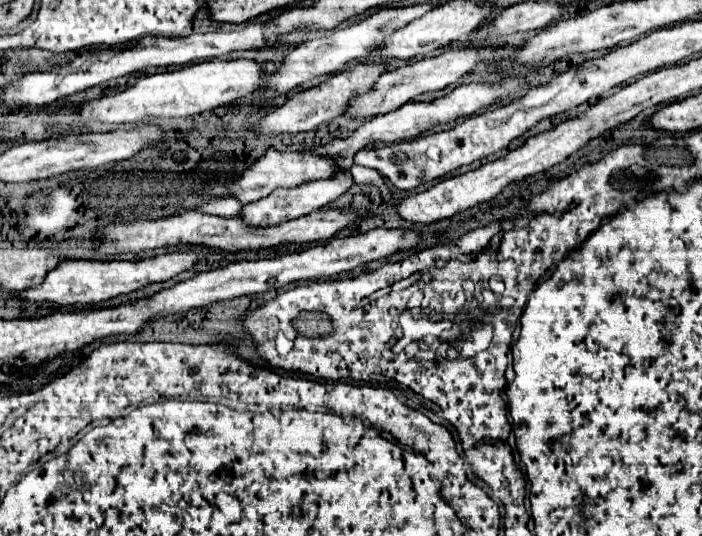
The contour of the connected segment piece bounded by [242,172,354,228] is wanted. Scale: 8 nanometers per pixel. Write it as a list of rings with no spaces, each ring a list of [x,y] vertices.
[[[342,172],[342,174],[336,174],[334,178],[330,180],[316,180],[316,182],[310,182],[310,184],[304,184],[302,188],[278,188],[274,194],[258,200],[258,202],[252,202],[252,204],[246,204],[242,206],[242,222],[244,226],[248,228],[268,228],[268,226],[280,226],[288,220],[294,220],[294,218],[300,218],[304,214],[310,214],[322,206],[326,206],[328,202],[336,200],[340,194],[344,194],[350,186],[352,186],[352,176],[350,172]]]

